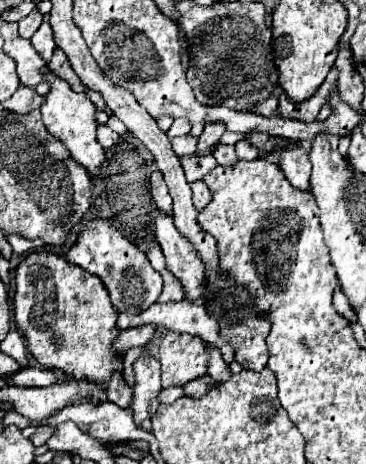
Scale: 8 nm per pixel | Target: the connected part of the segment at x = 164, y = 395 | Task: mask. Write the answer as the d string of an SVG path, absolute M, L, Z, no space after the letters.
M168 387L168 389L164 389L160 393L160 401L162 403L172 403L172 401L176 401L180 397L184 397L184 389L182 387Z

